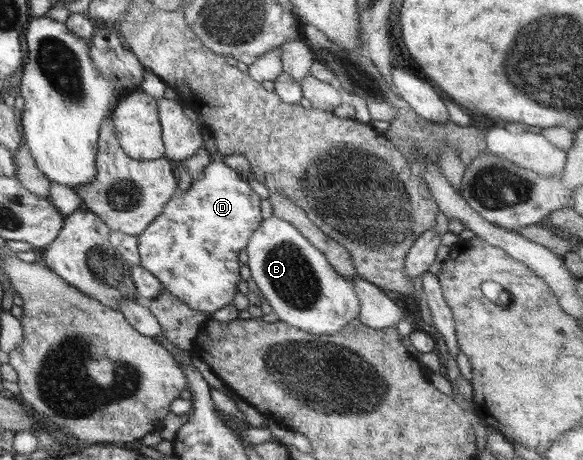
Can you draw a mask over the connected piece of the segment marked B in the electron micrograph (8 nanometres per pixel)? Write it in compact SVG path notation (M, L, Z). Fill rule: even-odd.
M272 215L264 219L246 245L248 268L260 294L281 322L309 334L334 335L360 314L360 299L353 284L338 274L320 252L293 224Z

